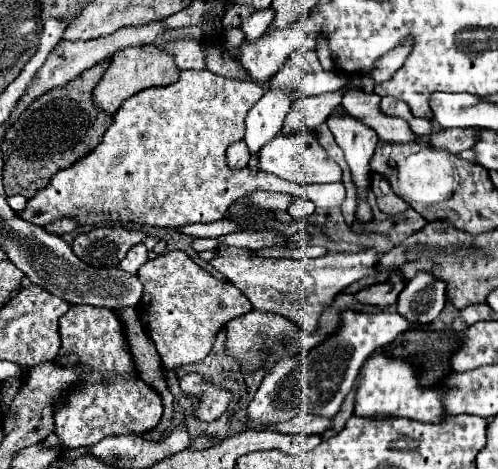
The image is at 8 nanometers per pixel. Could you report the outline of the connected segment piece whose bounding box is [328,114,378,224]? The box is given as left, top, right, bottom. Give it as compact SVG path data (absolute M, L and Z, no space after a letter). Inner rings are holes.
M330 114L328 128L332 130L336 144L344 150L346 162L352 172L352 182L356 186L356 220L366 224L374 218L368 204L370 194L370 160L378 146L376 132L352 116Z

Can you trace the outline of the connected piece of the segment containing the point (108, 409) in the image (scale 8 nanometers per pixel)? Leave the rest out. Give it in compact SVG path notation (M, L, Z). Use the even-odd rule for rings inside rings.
M70 306L60 318L60 336L62 348L54 362L64 368L84 368L84 380L68 390L54 410L54 432L62 448L92 446L106 436L144 434L160 422L162 400L152 386L138 378L122 324L114 312L94 306Z

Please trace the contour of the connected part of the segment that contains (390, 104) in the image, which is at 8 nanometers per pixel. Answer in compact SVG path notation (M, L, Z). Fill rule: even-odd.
M386 96L386 98L380 100L380 110L390 118L404 118L404 120L412 118L410 108L404 102L400 102L400 100L392 98L392 96Z

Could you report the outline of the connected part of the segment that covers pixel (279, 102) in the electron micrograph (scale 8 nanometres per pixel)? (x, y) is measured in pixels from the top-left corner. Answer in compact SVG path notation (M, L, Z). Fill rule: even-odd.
M268 90L248 112L246 116L246 136L244 142L252 156L260 152L260 148L280 134L282 122L290 110L292 98L280 90Z

